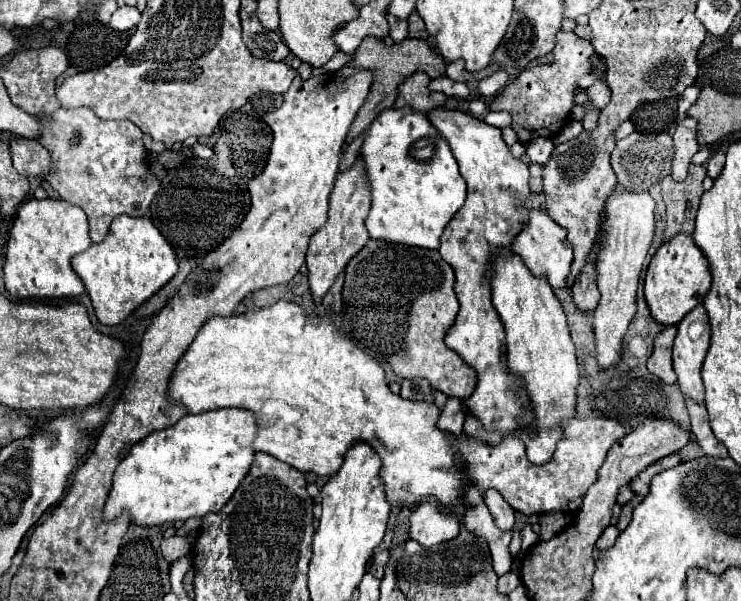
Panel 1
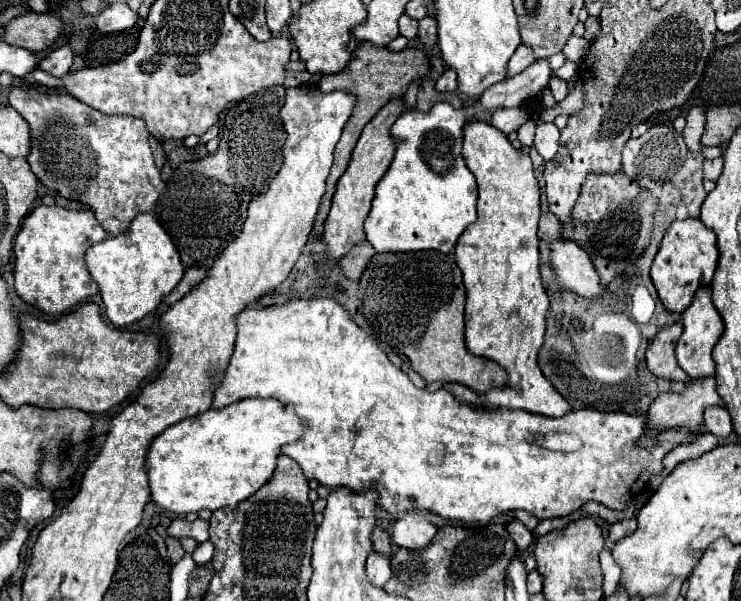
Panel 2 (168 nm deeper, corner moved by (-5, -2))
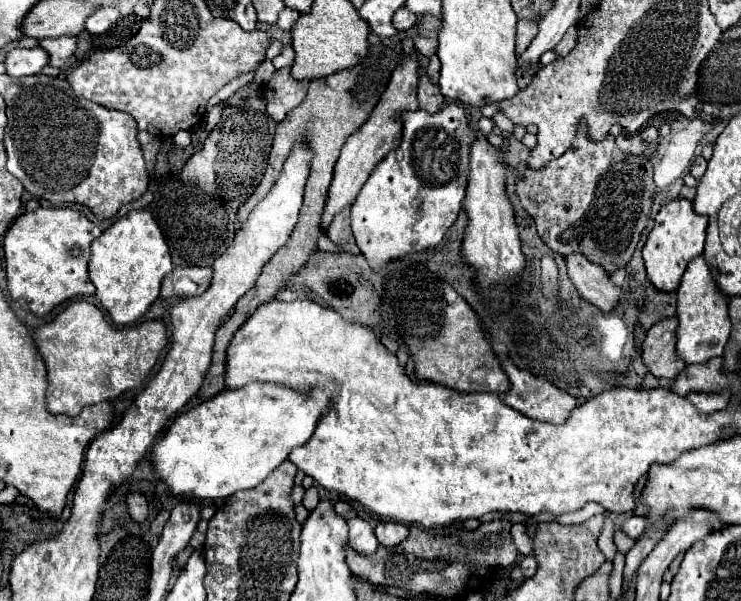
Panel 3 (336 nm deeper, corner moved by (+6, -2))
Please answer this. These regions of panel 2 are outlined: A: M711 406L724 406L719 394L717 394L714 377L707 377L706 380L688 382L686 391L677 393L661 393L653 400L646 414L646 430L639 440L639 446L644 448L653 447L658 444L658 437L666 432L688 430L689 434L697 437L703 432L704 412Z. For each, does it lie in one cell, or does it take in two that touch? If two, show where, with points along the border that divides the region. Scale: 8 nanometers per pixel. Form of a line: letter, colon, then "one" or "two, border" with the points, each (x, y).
A: one

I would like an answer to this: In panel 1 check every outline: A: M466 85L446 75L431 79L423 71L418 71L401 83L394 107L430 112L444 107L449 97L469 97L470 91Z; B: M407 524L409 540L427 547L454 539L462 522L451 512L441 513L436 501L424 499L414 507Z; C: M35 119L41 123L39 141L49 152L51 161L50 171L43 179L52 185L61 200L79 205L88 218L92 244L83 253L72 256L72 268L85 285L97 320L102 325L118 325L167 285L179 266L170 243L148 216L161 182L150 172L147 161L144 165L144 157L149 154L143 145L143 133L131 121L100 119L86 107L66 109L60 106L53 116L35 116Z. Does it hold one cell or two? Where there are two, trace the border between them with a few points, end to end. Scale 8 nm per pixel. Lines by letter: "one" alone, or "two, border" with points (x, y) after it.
A: two, border (431, 79), (428, 83), (428, 87), (431, 90), (442, 92), (449, 96)
B: one
C: two, border (147, 215), (119, 214), (111, 222), (103, 239), (92, 243)

